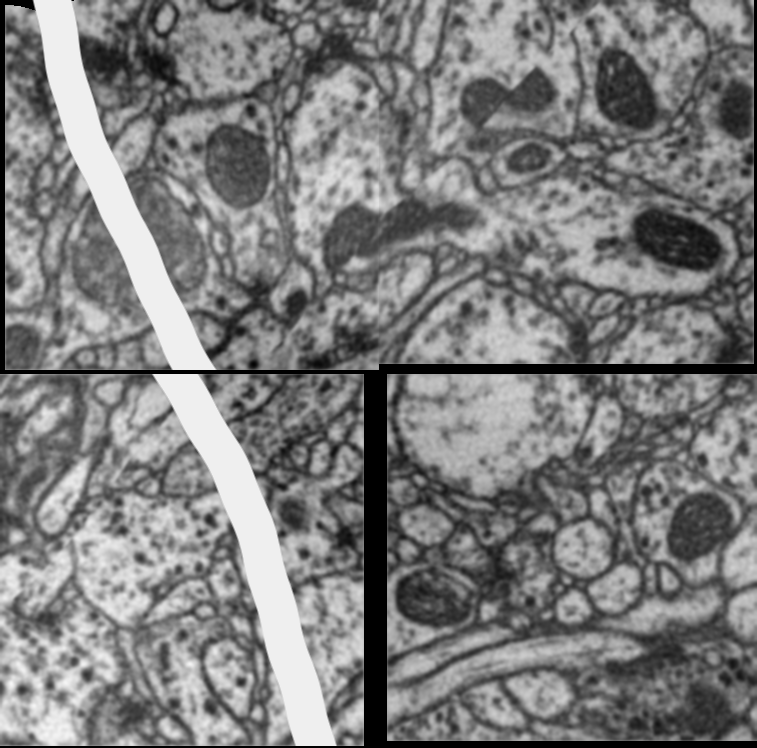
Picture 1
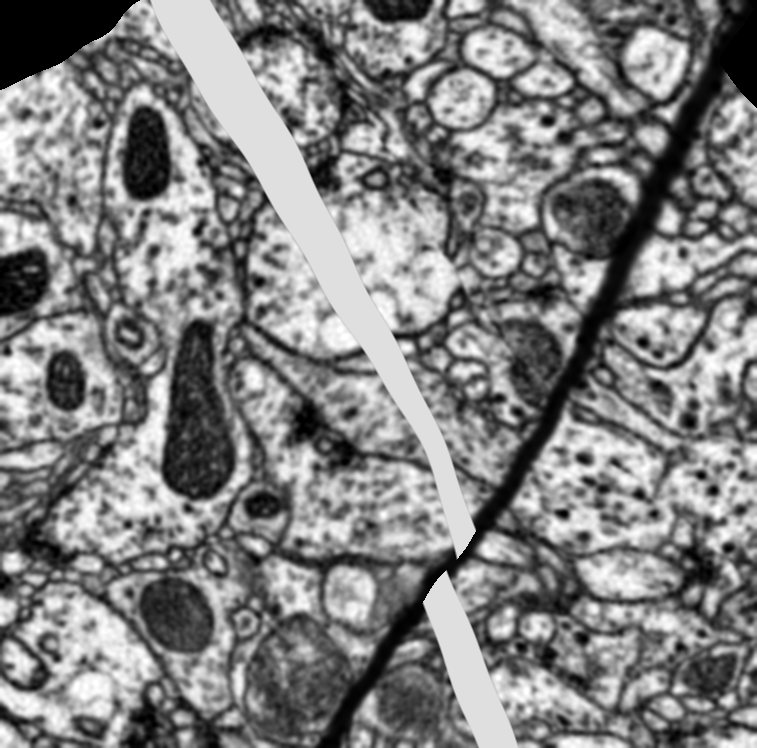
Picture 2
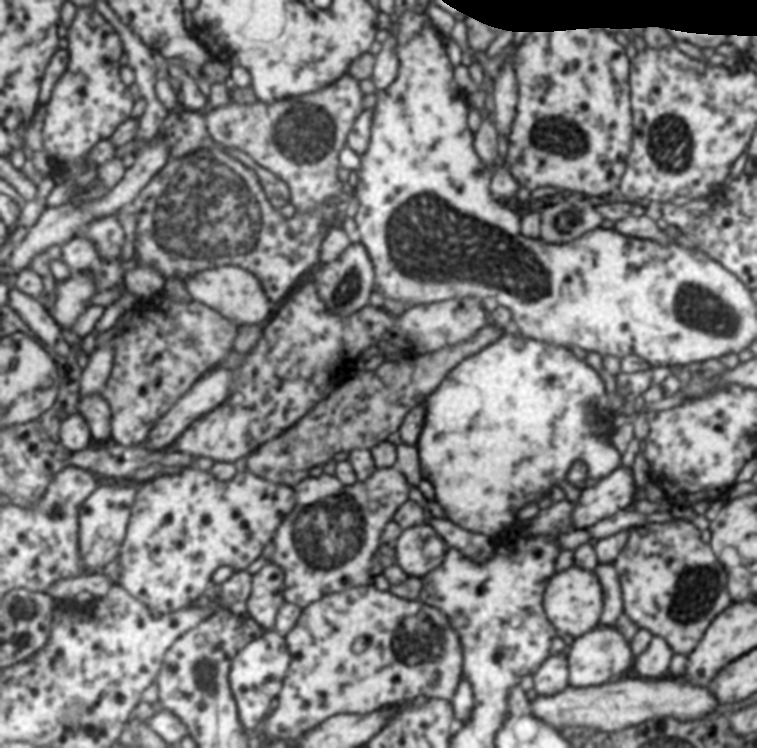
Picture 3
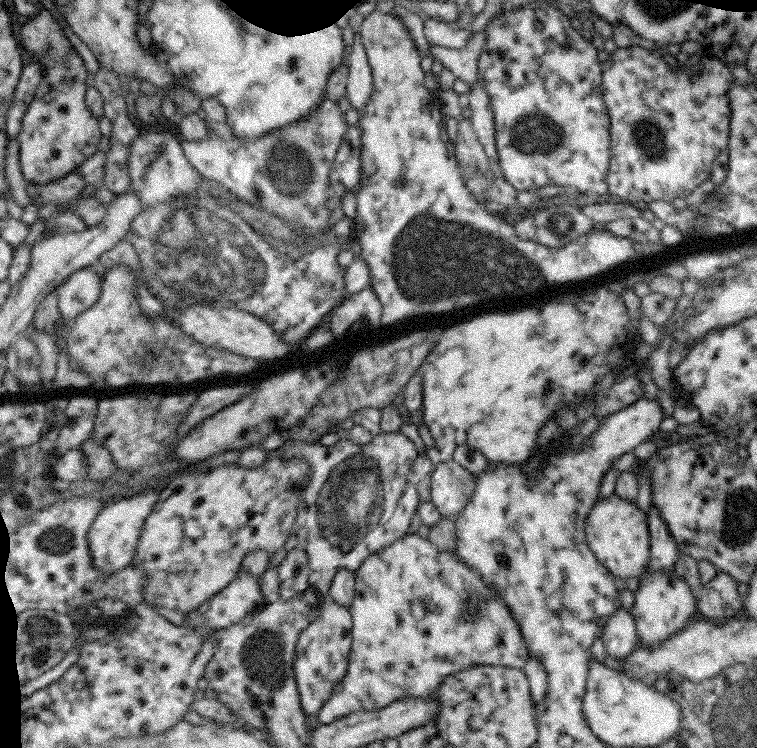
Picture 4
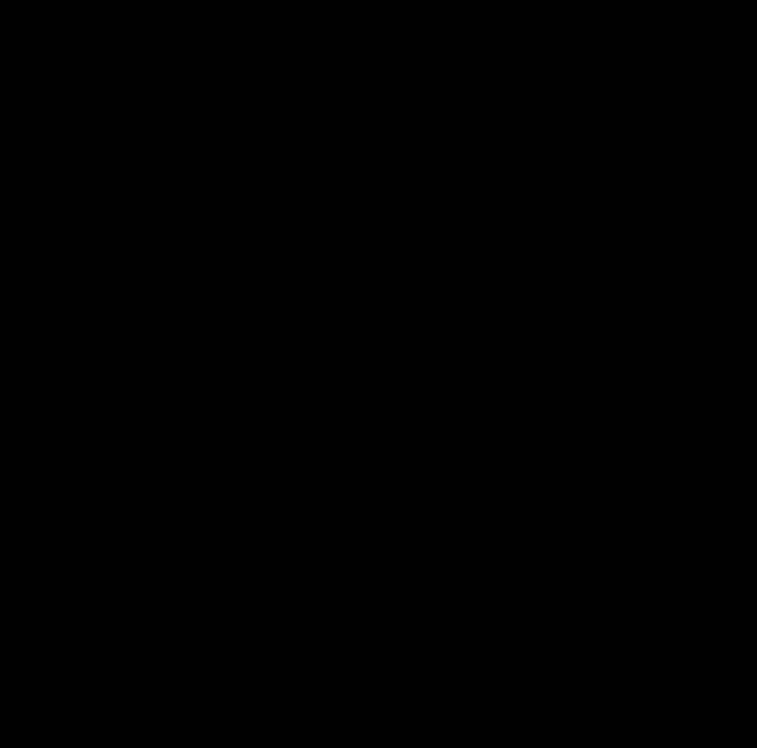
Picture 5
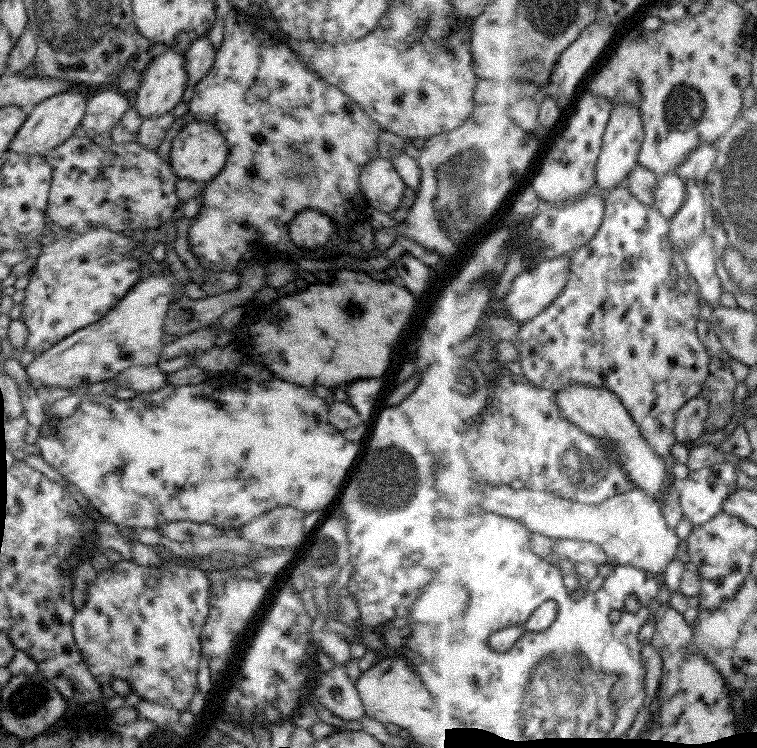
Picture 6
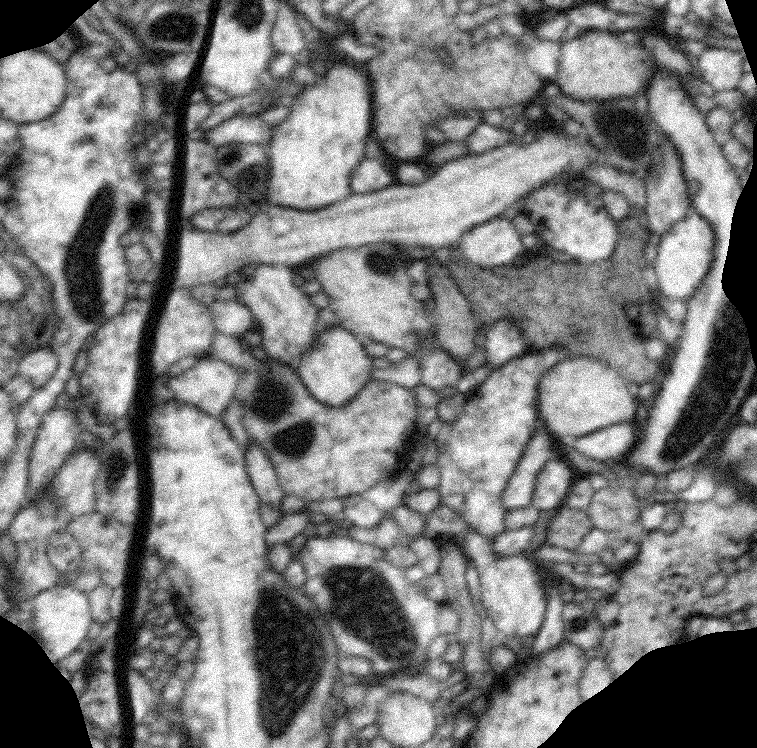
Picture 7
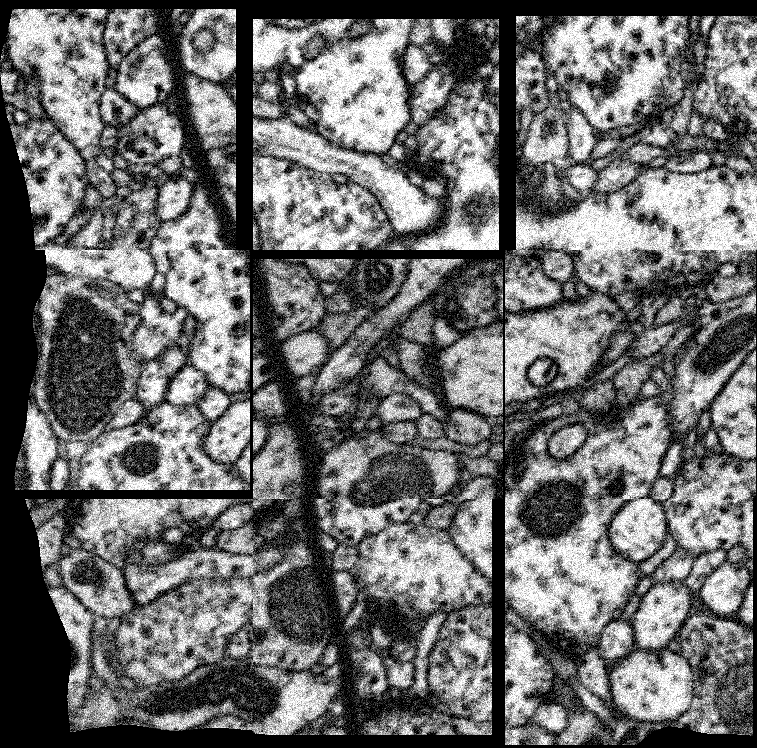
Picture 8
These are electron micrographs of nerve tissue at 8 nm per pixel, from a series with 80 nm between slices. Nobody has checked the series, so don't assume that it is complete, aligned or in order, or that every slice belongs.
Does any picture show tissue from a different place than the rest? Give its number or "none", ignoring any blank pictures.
7

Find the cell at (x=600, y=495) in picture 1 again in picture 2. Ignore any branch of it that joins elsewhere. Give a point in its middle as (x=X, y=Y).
(x=416, y=87)

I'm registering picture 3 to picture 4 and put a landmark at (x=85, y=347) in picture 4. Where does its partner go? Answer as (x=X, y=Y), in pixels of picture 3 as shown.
(x=94, y=291)

